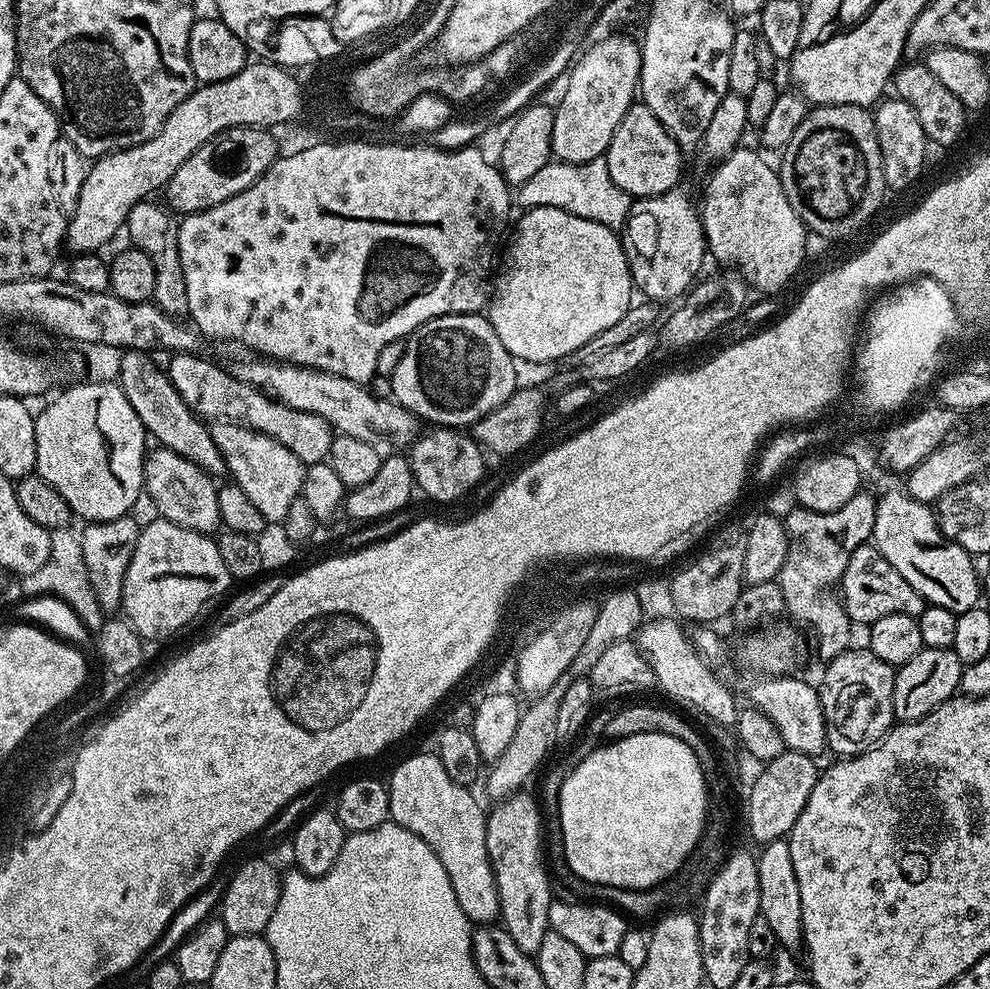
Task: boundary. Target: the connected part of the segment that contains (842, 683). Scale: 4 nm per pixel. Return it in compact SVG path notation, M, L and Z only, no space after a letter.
M849 646L842 654L827 661L824 681L818 684L822 710L826 718L826 738L828 752L840 758L851 758L873 748L894 724L894 682L896 668L882 662L867 646Z

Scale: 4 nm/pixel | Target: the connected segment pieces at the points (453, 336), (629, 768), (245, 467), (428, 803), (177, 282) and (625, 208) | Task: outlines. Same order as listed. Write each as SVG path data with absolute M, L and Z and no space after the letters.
M487 315L439 316L407 337L402 358L390 377L391 395L421 421L460 430L476 424L516 393L516 367L517 361L494 334Z
M643 732L599 746L567 773L561 786L560 816L564 858L586 882L620 888L654 888L672 879L696 849L707 822L709 781L700 759L670 734Z
M216 422L211 425L212 437L222 450L226 458L226 468L231 479L242 490L246 490L246 495L250 497L250 502L262 510L265 521L282 522L286 518L286 510L290 510L290 502L301 499L304 491L304 469L305 464L290 454L282 442L274 442L261 432L255 432L252 428L246 428L243 424L235 422Z
M431 751L406 757L393 770L392 777L387 777L386 783L391 823L410 830L410 834L418 834L418 838L438 854L442 866L446 866L450 886L454 886L454 898L458 898L458 906L462 906L462 914L466 914L468 921L476 926L491 925L500 915L500 903L490 854L486 850L485 809L480 809L479 802L465 785L454 782L454 778L442 770L442 762Z
M151 199L142 200L130 210L126 233L131 247L142 250L154 264L154 294L152 300L166 315L177 318L188 316L188 299L186 298L186 278L182 274L182 260L178 250L177 217L163 203L152 204Z
M607 159L591 160L585 164L561 164L549 162L530 178L530 182L519 185L518 204L521 209L557 208L566 210L578 218L590 218L590 222L598 222L613 230L623 229L632 208L633 197L626 194L618 186L614 186L614 178L610 178Z

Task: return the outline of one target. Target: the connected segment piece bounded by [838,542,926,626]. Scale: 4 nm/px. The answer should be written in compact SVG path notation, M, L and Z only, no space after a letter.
M869 542L858 546L854 554L850 554L850 562L846 562L846 570L840 579L838 589L840 599L844 602L846 614L852 620L853 625L860 624L871 626L878 622L878 618L886 618L886 614L906 614L919 618L926 607L926 601L882 558L882 554L876 549L876 545Z

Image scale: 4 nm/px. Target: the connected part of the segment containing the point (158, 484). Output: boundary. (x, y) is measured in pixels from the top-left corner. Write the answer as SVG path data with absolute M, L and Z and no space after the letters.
M159 446L153 449L144 458L144 492L156 507L155 515L195 532L215 533L221 527L217 481L194 466L194 462L182 458L182 454Z

